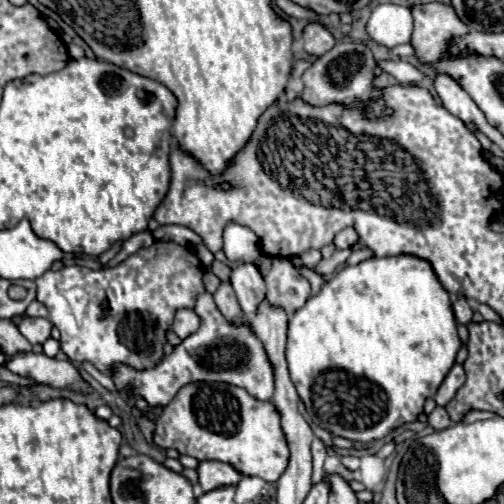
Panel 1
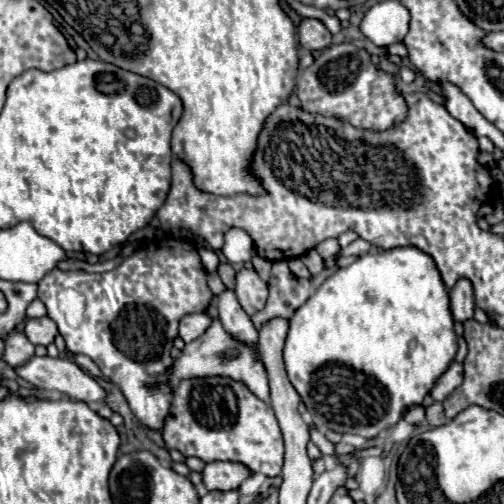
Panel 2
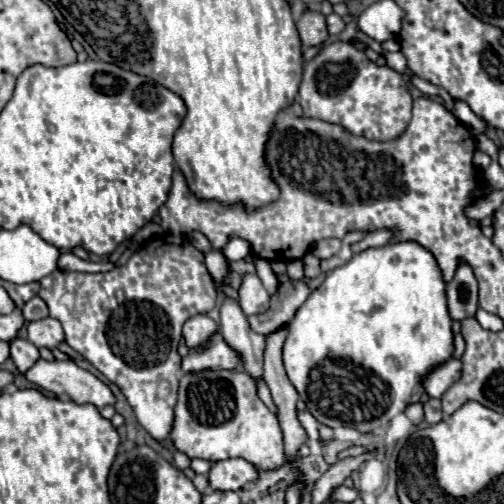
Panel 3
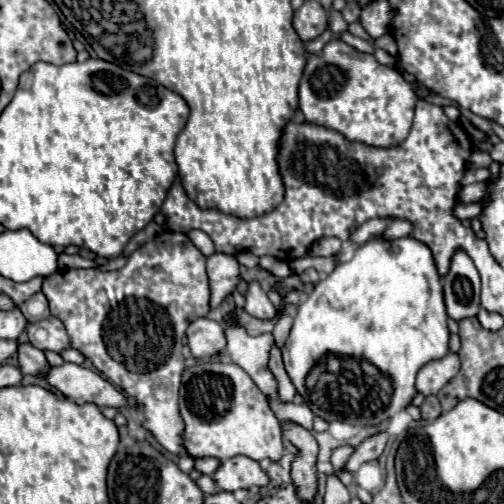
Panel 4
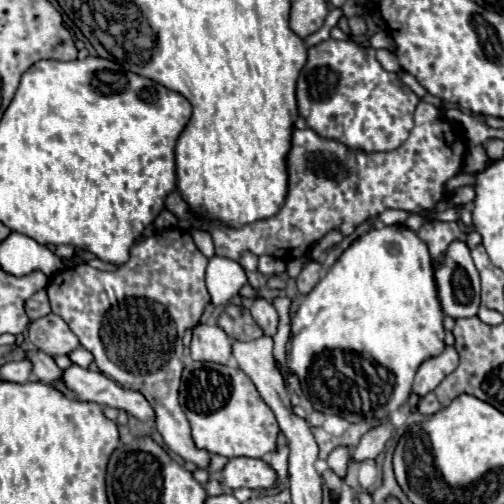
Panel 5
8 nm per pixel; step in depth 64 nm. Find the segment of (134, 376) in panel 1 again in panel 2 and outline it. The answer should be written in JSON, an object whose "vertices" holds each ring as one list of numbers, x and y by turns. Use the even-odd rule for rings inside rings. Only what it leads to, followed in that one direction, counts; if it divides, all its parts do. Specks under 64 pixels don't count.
{"vertices":[[210,318,210,326,208,330,198,336,196,340,188,342,180,356,174,358,172,366,164,372,162,382,168,384,172,390,180,384,180,380,188,380,188,378,208,378,208,376,226,376,232,378,236,382,242,382,248,386,248,390,258,396,260,400,268,402,270,400,270,390,268,390,268,374,266,368,260,360,260,354,256,350,256,346,252,344,244,344,240,340,236,340,232,334,228,334,220,322,220,318]]}

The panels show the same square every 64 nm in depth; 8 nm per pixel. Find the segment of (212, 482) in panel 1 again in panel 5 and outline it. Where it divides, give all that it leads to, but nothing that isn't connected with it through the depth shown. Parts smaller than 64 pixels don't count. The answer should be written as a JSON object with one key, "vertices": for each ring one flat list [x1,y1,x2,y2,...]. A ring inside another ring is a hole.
{"vertices":[[230,458,228,468,220,472,220,484,228,490,234,488,270,488,276,474,258,458]]}

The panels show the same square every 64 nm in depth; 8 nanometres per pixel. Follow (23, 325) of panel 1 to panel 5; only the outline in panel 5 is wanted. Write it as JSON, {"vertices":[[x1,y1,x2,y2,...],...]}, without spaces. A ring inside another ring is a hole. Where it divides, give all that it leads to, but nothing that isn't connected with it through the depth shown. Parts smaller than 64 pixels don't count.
{"vertices":[[48,314,48,316,32,322,28,326,28,330,30,330,30,342,38,350,42,350,50,356,68,354,80,346,76,336,70,332,68,324,64,324,64,320,60,320,60,316,56,316,56,314]]}

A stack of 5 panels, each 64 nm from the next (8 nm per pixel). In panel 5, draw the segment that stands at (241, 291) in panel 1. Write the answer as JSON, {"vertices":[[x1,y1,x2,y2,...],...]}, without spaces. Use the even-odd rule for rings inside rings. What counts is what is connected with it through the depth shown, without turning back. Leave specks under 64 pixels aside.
{"vertices":[[254,296,252,298,252,306,250,306,250,314,264,328,264,334,268,334,268,336,276,334,278,314,276,314,276,310,274,310,274,306,272,306,270,300]]}

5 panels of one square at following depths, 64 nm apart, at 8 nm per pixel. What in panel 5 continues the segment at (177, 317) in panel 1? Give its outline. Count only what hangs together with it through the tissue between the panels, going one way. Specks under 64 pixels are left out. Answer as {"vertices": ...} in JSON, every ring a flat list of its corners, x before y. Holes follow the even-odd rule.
{"vertices":[[196,324,192,328,192,358,226,364,232,356,230,352,232,340,218,324]]}

